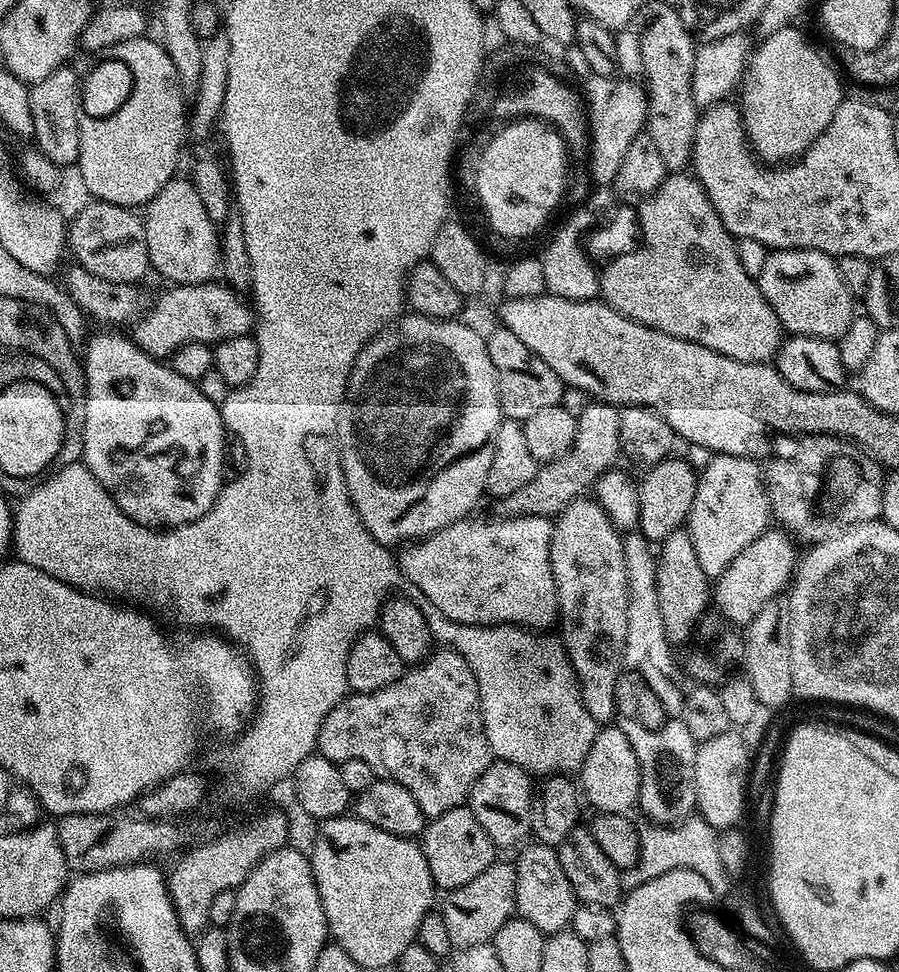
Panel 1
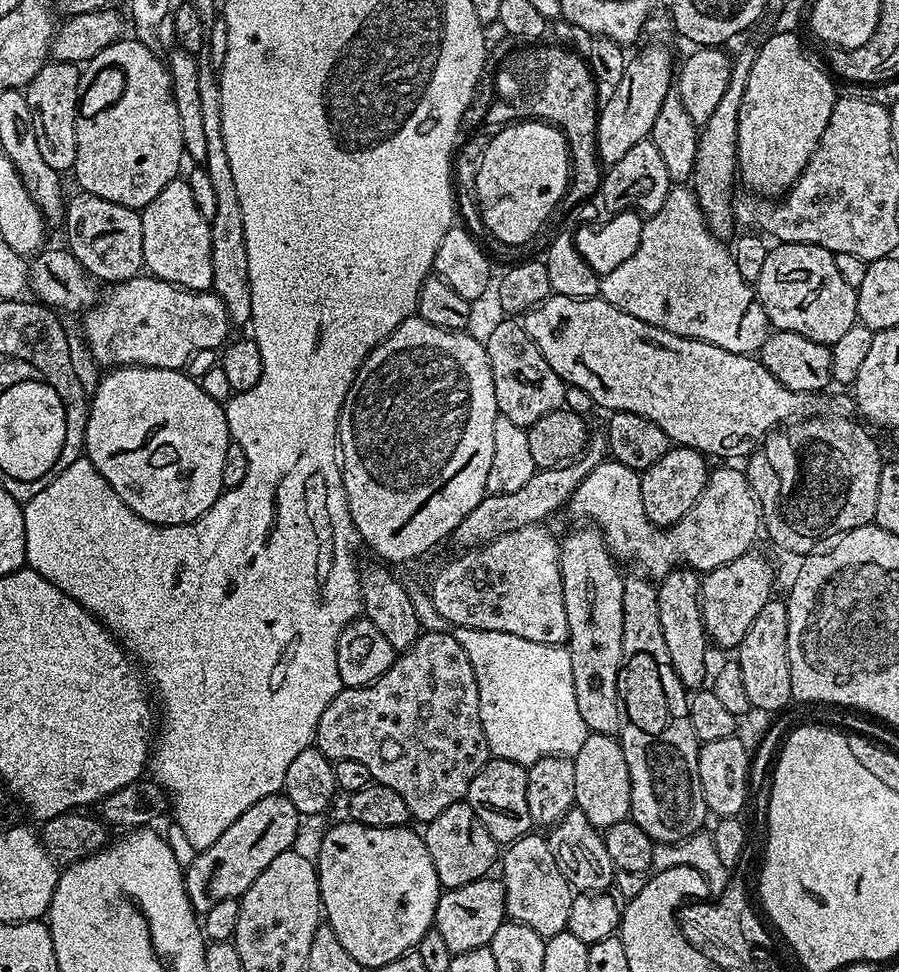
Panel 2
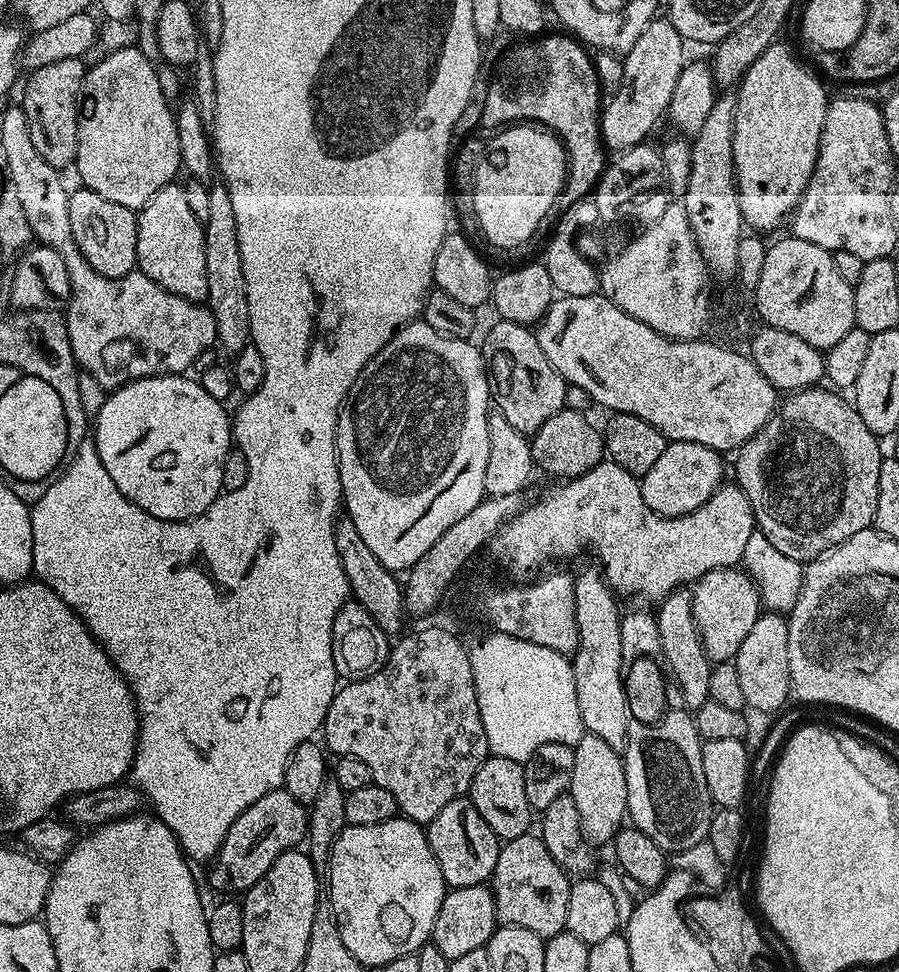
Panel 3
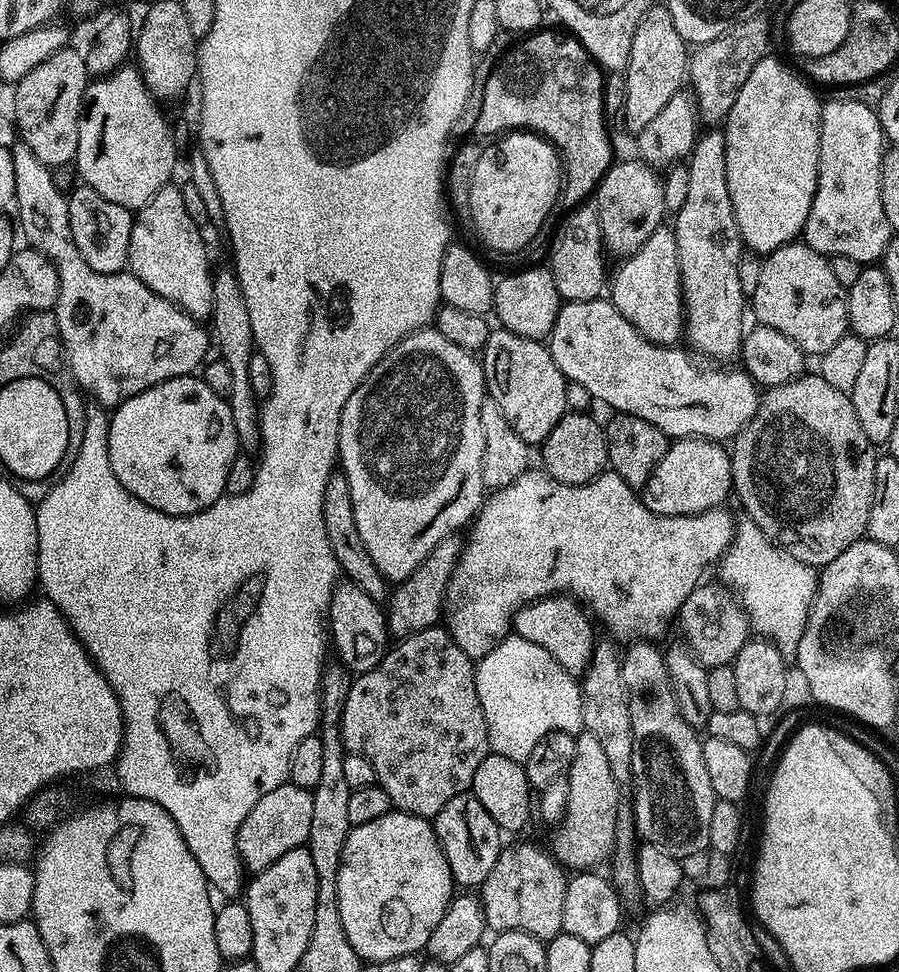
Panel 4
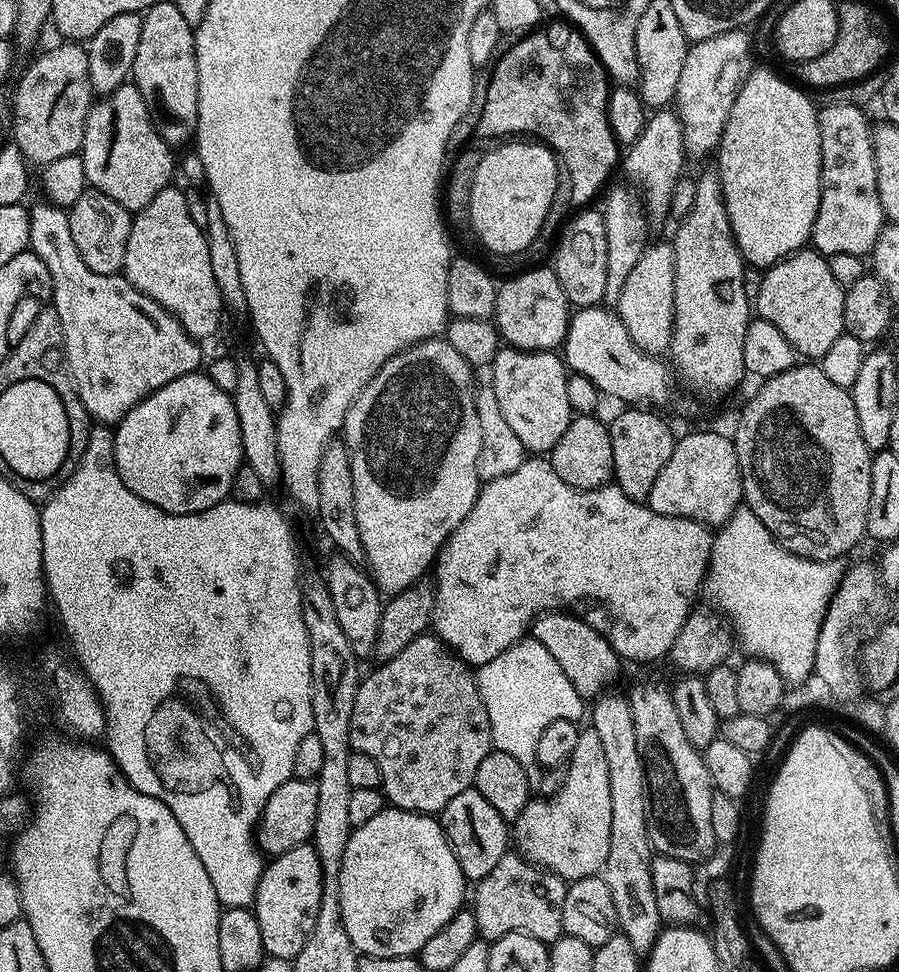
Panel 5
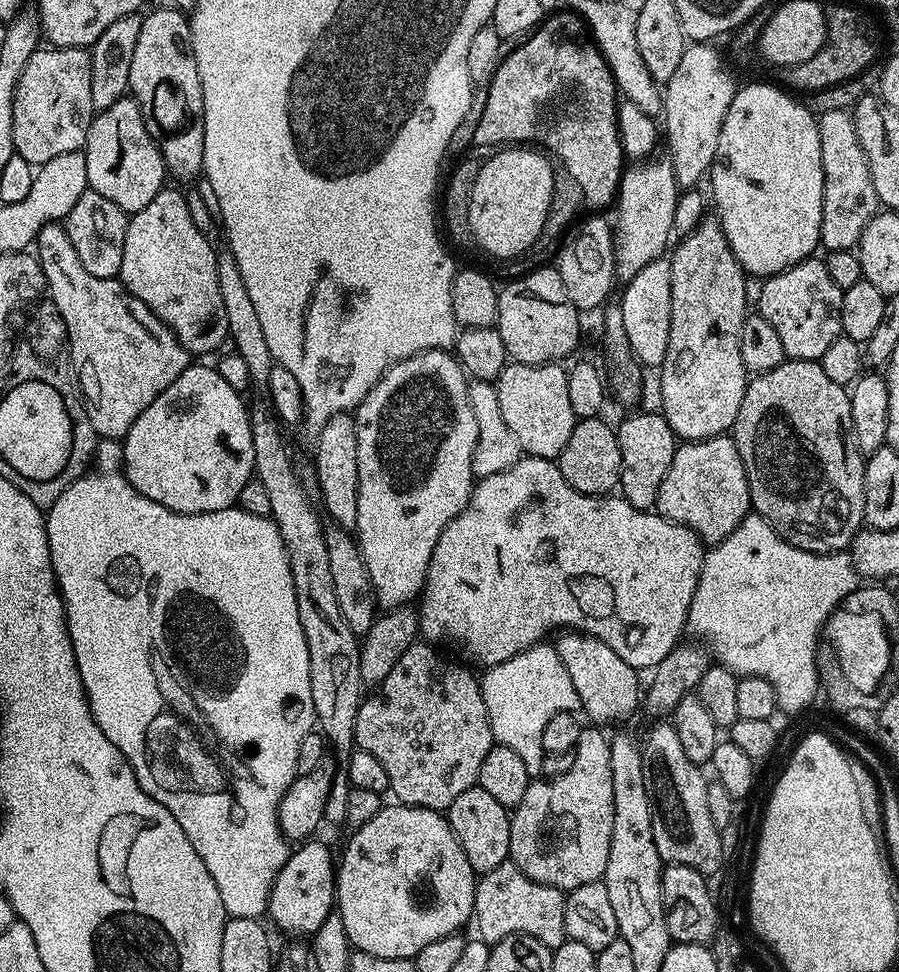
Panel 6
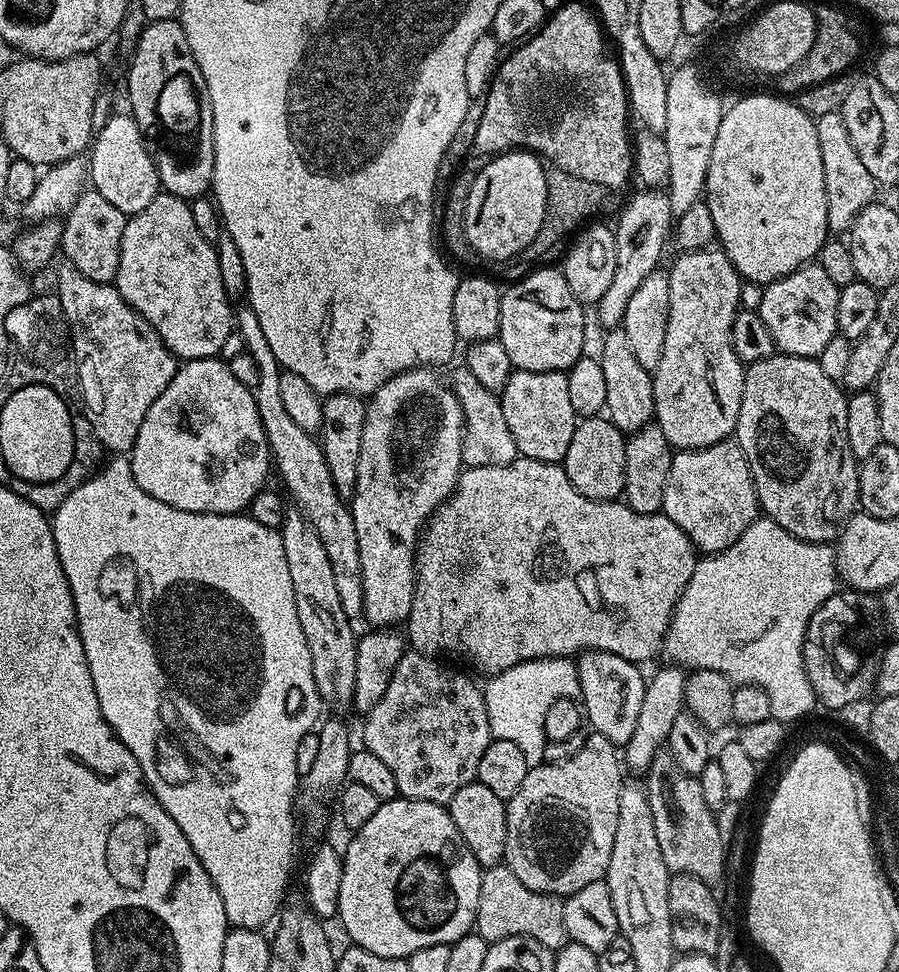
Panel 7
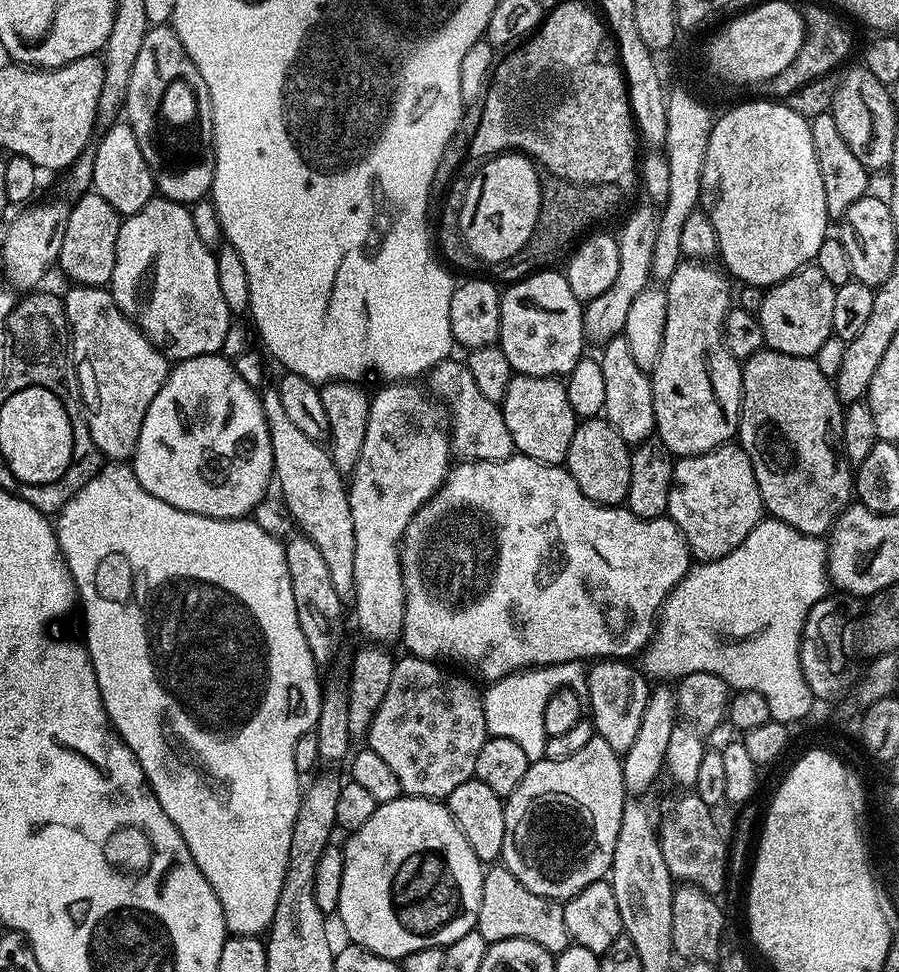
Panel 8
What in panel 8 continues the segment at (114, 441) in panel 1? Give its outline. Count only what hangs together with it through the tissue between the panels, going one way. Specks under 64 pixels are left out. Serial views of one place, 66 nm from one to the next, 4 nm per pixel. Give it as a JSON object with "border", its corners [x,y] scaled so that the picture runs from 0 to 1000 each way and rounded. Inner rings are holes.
{"border":[[[248,364],[199,371],[162,422],[145,480],[171,512],[180,512],[198,525],[239,535],[265,535],[284,528],[287,516],[299,509],[298,497],[305,494],[300,442],[286,400],[269,393],[261,373]]]}

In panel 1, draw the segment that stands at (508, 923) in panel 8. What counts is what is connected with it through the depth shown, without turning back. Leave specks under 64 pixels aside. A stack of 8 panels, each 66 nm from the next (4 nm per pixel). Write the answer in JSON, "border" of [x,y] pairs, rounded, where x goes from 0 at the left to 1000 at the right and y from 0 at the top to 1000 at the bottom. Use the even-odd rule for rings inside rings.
{"border":[[[592,866],[580,871],[577,877],[578,882],[573,882],[572,885],[574,890],[573,941],[580,947],[590,949],[590,953],[606,961],[628,958],[636,950],[636,941],[643,933],[643,927],[633,905],[630,904],[630,898],[621,887],[618,872]]]}

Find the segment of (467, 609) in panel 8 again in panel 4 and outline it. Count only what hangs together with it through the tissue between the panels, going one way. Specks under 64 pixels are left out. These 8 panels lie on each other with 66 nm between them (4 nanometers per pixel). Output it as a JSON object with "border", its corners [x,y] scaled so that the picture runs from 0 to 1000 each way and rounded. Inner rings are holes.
{"border":[[[604,484],[582,486],[567,500],[551,503],[535,519],[534,526],[529,528],[524,536],[523,544],[525,543],[525,548],[518,551],[516,556],[516,566],[512,570],[512,576],[507,580],[505,591],[498,600],[498,616],[496,618],[496,645],[498,651],[503,653],[505,660],[509,660],[509,665],[514,665],[516,672],[526,681],[532,681],[537,675],[545,673],[545,669],[549,669],[549,665],[558,662],[571,649],[570,637],[578,626],[584,626],[586,621],[593,621],[595,617],[602,617],[605,613],[631,611],[640,613],[642,617],[648,619],[653,629],[664,639],[667,637],[676,644],[677,648],[682,650],[680,653],[686,659],[733,659],[733,654],[746,642],[750,642],[750,639],[755,635],[759,619],[763,619],[763,615],[768,615],[770,608],[784,596],[783,587],[791,580],[793,583],[814,561],[814,556],[819,552],[819,535],[808,524],[809,522],[802,521],[792,523],[789,527],[778,527],[771,531],[733,531],[724,527],[716,519],[715,513],[710,509],[709,503],[700,500],[686,486],[680,484],[669,486],[654,498],[626,498],[614,493]]]}

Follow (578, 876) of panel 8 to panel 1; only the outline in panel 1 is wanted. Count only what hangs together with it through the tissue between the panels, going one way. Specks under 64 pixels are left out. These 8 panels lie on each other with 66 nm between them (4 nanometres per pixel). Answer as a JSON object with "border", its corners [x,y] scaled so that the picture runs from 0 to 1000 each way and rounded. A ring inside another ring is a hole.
{"border":[[[672,747],[666,750],[650,781],[650,787],[643,791],[643,807],[647,819],[663,830],[664,836],[699,837],[709,830],[712,822],[712,789],[701,767],[701,759],[692,755],[684,747]]]}

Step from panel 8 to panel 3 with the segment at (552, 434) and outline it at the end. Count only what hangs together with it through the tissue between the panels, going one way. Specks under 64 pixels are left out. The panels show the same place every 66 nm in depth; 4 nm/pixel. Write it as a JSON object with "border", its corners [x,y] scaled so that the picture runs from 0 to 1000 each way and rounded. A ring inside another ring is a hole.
{"border":[[[553,328],[552,334],[538,346],[536,361],[539,371],[545,372],[545,407],[551,423],[556,424],[572,438],[572,442],[591,447],[603,434],[616,430],[627,418],[632,395],[612,377],[612,368],[603,364],[595,341],[588,334]]]}

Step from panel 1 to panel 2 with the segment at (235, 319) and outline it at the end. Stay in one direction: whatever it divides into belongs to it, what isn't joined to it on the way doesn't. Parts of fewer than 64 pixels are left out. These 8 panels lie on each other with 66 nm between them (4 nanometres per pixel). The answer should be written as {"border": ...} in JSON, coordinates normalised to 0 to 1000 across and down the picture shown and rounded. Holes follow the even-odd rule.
{"border":[[[157,282],[138,288],[133,292],[126,292],[119,299],[120,301],[117,305],[115,301],[106,314],[97,318],[91,325],[91,341],[98,353],[98,359],[101,360],[107,373],[117,380],[150,377],[200,381],[222,360],[244,359],[255,349],[254,320],[247,307],[242,307],[235,298],[212,300],[210,296],[197,296],[195,292],[177,288],[175,284]]]}

